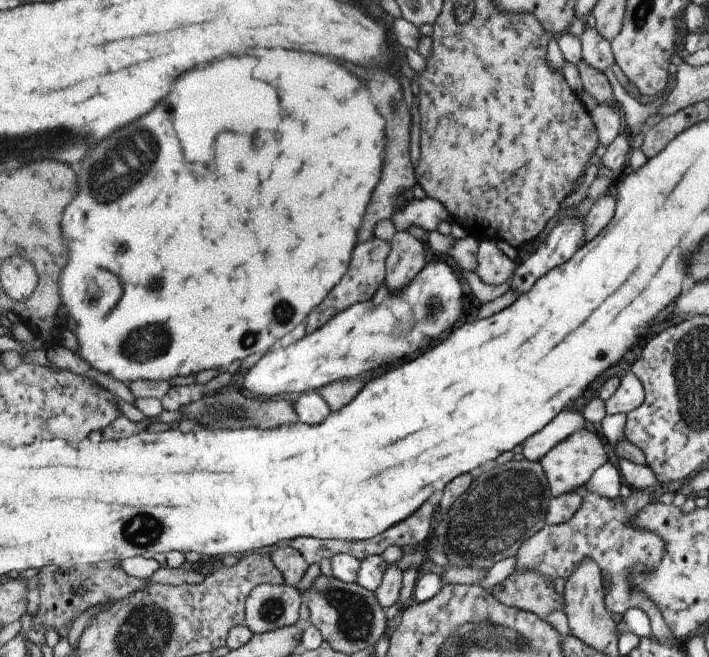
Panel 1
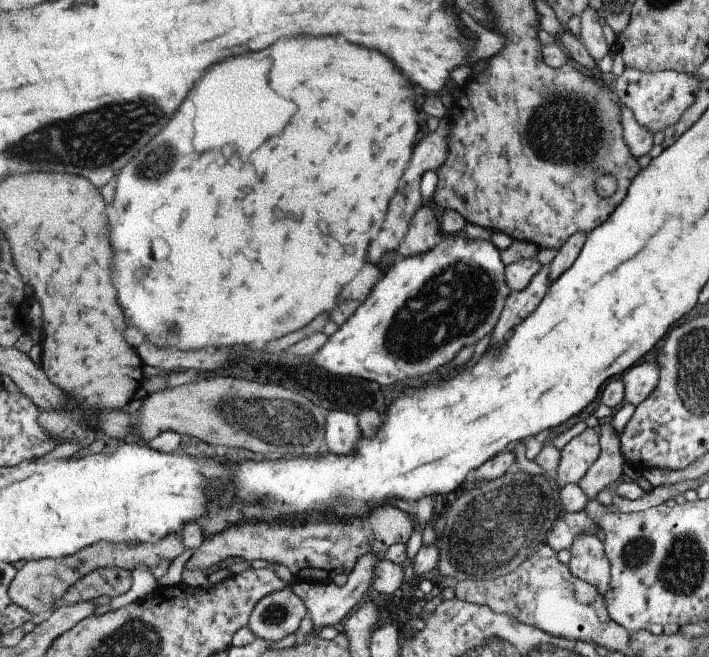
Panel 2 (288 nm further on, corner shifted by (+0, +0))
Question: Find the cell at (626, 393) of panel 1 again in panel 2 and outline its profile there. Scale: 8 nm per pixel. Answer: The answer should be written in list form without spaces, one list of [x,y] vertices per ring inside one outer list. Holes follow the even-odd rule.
[[[641,362],[631,366],[627,372],[623,372],[621,380],[625,386],[623,404],[641,404],[649,398],[649,394],[657,388],[659,382],[659,366],[655,362]]]

